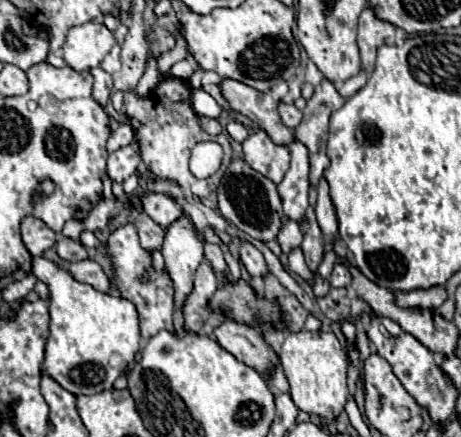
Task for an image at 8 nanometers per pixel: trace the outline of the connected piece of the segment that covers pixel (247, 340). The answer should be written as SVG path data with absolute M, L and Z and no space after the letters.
M224 319L214 329L214 339L222 349L232 353L238 361L264 373L270 379L270 385L274 387L274 391L280 391L280 393L288 391L288 381L282 373L282 367L274 349L270 349L270 345L256 329Z

